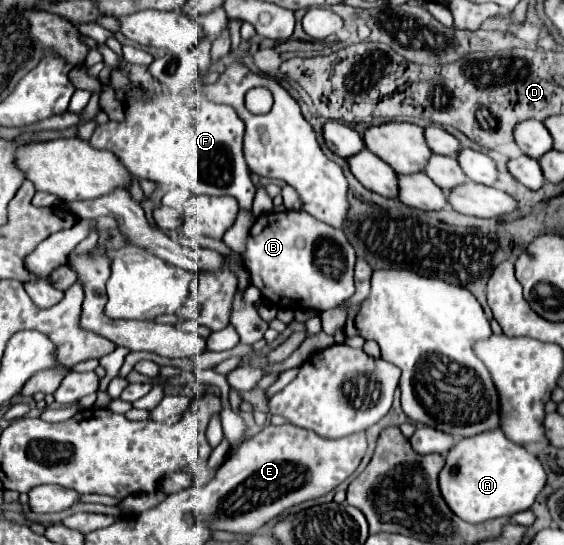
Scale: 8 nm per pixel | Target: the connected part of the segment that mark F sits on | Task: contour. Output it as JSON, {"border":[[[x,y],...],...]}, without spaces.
{"border":[[[208,38],[200,40],[198,46],[186,50],[184,54],[178,54],[178,56],[166,54],[164,58],[156,58],[150,64],[150,72],[168,90],[162,94],[148,96],[148,100],[130,100],[126,104],[126,118],[122,122],[110,120],[102,126],[96,126],[88,142],[94,148],[104,148],[104,150],[114,152],[122,160],[122,164],[130,170],[130,174],[134,174],[136,178],[148,178],[162,186],[188,188],[194,194],[232,196],[238,200],[240,210],[252,210],[256,188],[250,180],[250,170],[242,154],[244,122],[238,118],[232,106],[208,102],[204,96],[200,96],[196,90],[190,88],[194,84],[200,84],[200,78],[208,74],[208,66],[210,66],[210,40]]]}

